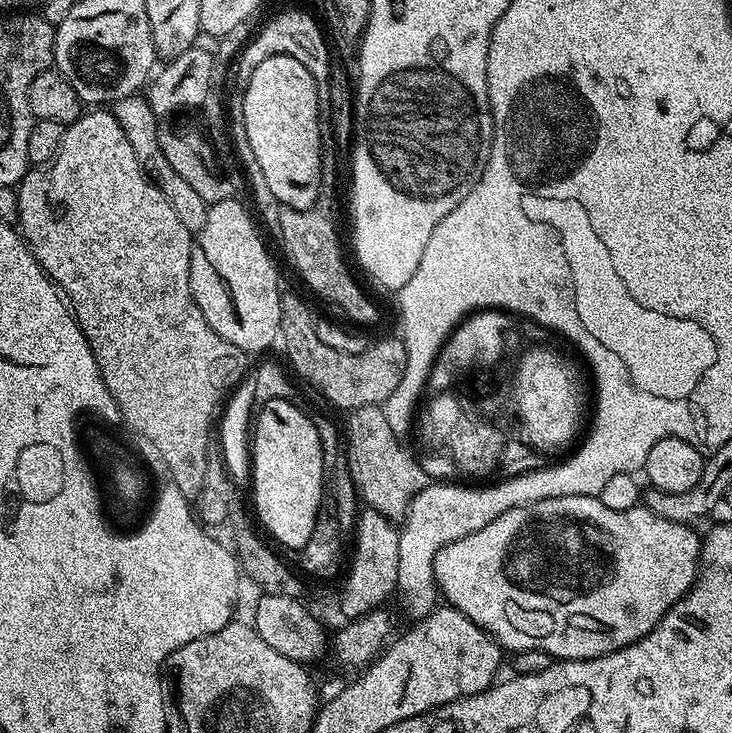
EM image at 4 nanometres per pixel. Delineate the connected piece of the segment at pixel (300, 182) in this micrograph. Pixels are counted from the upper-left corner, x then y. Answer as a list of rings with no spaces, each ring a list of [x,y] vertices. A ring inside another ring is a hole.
[[[286,54],[258,62],[250,81],[244,85],[242,114],[242,134],[246,142],[250,142],[258,166],[262,166],[270,194],[274,194],[284,208],[316,208],[322,185],[318,86],[314,74],[310,74],[298,58]]]

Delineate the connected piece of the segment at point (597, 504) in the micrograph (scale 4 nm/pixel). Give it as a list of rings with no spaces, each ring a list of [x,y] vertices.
[[[563,496],[562,498],[546,498],[533,504],[523,504],[517,508],[506,510],[506,514],[498,514],[494,522],[482,526],[482,530],[474,530],[474,534],[466,534],[466,538],[458,538],[442,550],[432,563],[432,574],[439,595],[444,596],[451,607],[457,608],[470,622],[474,622],[482,630],[489,632],[501,649],[515,654],[522,650],[546,650],[557,661],[562,660],[589,660],[616,652],[619,648],[625,648],[633,644],[638,638],[650,634],[656,623],[664,617],[670,609],[676,605],[682,596],[692,589],[700,571],[700,549],[702,536],[695,527],[679,524],[678,522],[666,522],[666,518],[658,518],[658,514],[651,512],[649,508],[637,506],[626,510],[610,510],[602,506],[602,502],[595,496]]]

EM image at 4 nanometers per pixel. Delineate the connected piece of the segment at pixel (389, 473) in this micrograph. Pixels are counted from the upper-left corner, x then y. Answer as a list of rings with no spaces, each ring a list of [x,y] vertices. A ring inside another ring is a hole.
[[[367,404],[347,413],[346,455],[350,466],[350,478],[356,487],[356,495],[367,507],[387,516],[393,522],[403,521],[416,493],[428,487],[429,477],[421,468],[421,461],[404,449],[405,441],[390,430],[383,407]]]

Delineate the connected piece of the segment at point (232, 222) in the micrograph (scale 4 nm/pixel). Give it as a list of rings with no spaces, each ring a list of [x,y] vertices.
[[[233,198],[209,207],[206,226],[195,233],[190,266],[190,290],[202,318],[230,346],[245,354],[264,352],[280,334],[280,276],[260,237],[253,213]]]

